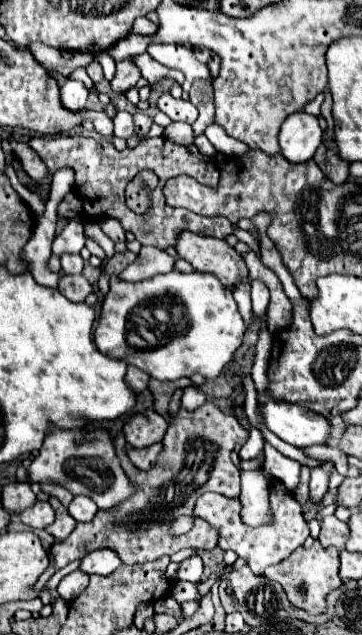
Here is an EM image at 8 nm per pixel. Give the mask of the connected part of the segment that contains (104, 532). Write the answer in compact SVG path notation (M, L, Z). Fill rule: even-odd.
M204 403L196 411L180 409L176 419L168 425L162 441L164 451L158 463L152 469L142 471L128 459L126 437L120 431L116 435L116 453L120 453L124 471L140 485L140 489L134 497L120 503L120 507L98 511L92 521L78 523L68 539L56 541L50 549L54 569L58 571L100 547L116 549L122 563L126 565L146 563L162 555L174 555L180 549L214 549L216 531L212 531L212 527L204 523L204 519L198 519L194 515L194 503L204 491L216 491L226 497L240 495L240 471L232 463L230 453L236 445L246 443L248 435L250 433L234 415L224 415L214 403ZM178 515L194 517L194 527L184 535L168 535L166 523L170 519L176 519Z

